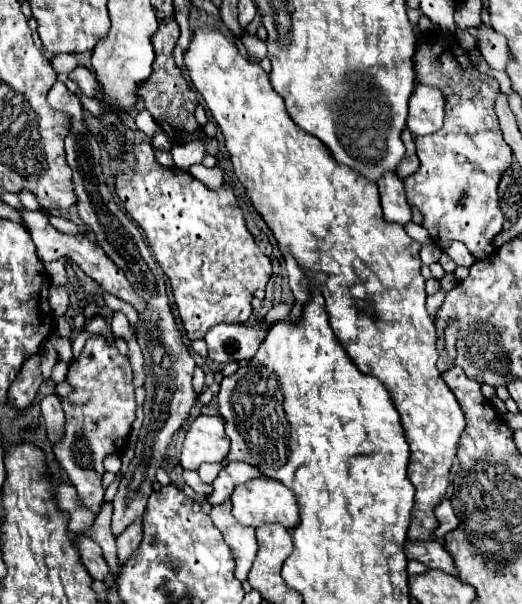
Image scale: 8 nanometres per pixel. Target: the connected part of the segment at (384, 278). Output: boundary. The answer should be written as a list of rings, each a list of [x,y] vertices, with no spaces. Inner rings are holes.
[[[197,28],[191,44],[189,44],[189,50],[185,52],[185,68],[189,72],[189,78],[193,82],[193,86],[197,88],[197,92],[203,96],[209,112],[213,114],[217,126],[221,128],[223,132],[223,138],[225,138],[225,146],[231,154],[231,162],[233,162],[233,168],[235,168],[235,176],[239,178],[239,182],[245,186],[247,190],[247,196],[249,200],[253,202],[253,208],[255,212],[267,222],[267,226],[271,228],[273,232],[273,238],[277,240],[279,244],[279,250],[281,254],[291,254],[297,264],[301,266],[301,270],[305,272],[307,280],[309,280],[309,286],[319,290],[325,298],[325,304],[327,304],[327,312],[329,312],[329,322],[331,322],[331,328],[335,332],[335,336],[339,338],[341,346],[345,348],[345,352],[349,354],[349,358],[353,360],[353,364],[363,372],[363,374],[369,374],[369,376],[375,376],[377,380],[383,382],[383,386],[387,388],[399,416],[401,416],[401,424],[403,424],[403,430],[405,430],[405,436],[407,436],[407,442],[411,446],[411,456],[409,456],[409,466],[407,466],[407,476],[411,480],[411,484],[415,486],[415,506],[411,510],[411,538],[417,538],[417,540],[433,540],[433,530],[437,528],[437,518],[433,514],[433,508],[443,500],[443,494],[449,486],[449,468],[457,456],[457,442],[459,442],[459,436],[461,432],[465,430],[465,416],[461,412],[461,406],[457,404],[457,398],[453,396],[453,392],[447,388],[447,384],[443,382],[439,370],[435,368],[435,362],[437,362],[437,348],[435,348],[435,324],[431,320],[431,316],[427,314],[425,310],[425,278],[421,276],[421,258],[419,258],[419,248],[421,244],[415,242],[413,238],[407,236],[407,232],[403,230],[403,226],[399,224],[391,224],[383,218],[383,212],[381,212],[381,202],[379,202],[379,192],[377,192],[377,184],[375,182],[367,182],[367,178],[363,178],[361,174],[355,174],[351,168],[347,166],[339,166],[335,162],[335,158],[331,158],[331,152],[317,140],[317,138],[311,138],[311,134],[303,132],[301,128],[295,126],[295,122],[289,118],[287,110],[285,110],[285,104],[283,104],[283,98],[271,90],[271,84],[269,84],[269,74],[257,64],[257,62],[249,62],[245,56],[239,56],[239,50],[235,48],[235,44],[225,38],[219,30],[215,28]],[[355,300],[367,300],[373,308],[373,314],[361,310]]]

